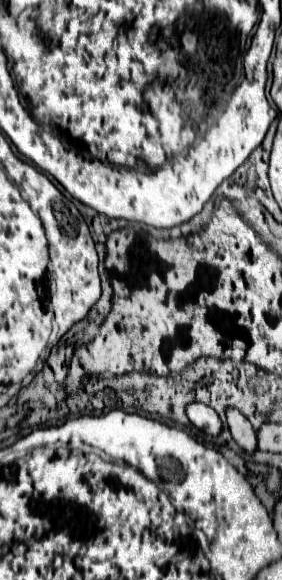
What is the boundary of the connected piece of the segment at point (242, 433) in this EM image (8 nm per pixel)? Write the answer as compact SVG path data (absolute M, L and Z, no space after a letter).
M226 409L228 415L228 427L230 433L234 437L234 441L238 443L238 447L242 447L246 453L254 453L256 447L256 431L252 431L250 421L238 411L238 409Z

